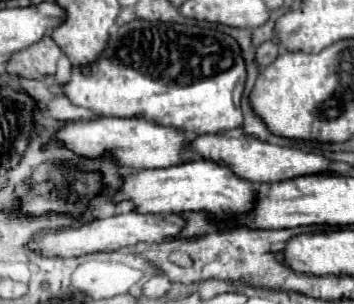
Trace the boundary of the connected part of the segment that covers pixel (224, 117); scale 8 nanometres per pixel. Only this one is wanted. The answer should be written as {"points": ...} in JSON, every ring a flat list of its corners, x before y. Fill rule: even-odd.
{"points":[[131,21,111,33,109,47,105,47,93,67,73,69,73,77,63,87,63,93,73,105,89,107,103,117,157,119,157,123,173,123,173,127,185,127,185,131,193,131,193,135,205,135,243,127,241,95,245,81,245,59,239,43,231,35,209,27]]}

